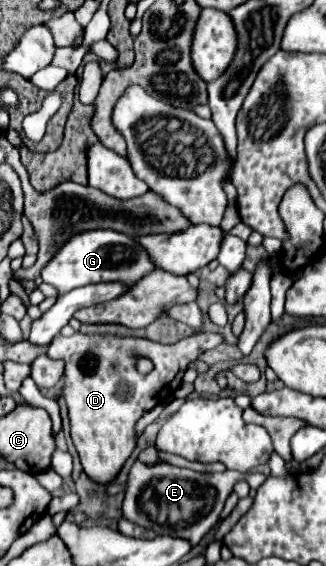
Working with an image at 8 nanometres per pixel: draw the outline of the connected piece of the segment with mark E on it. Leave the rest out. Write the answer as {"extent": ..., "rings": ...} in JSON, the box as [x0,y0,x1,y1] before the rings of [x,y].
{"extent":[124,461,244,547],"rings":[[[136,461],[128,475],[124,517],[140,527],[152,529],[156,535],[182,537],[196,547],[218,521],[218,515],[232,493],[232,485],[240,479],[244,479],[244,475],[230,469],[222,473],[198,473],[174,467],[170,463],[148,467]]]}

